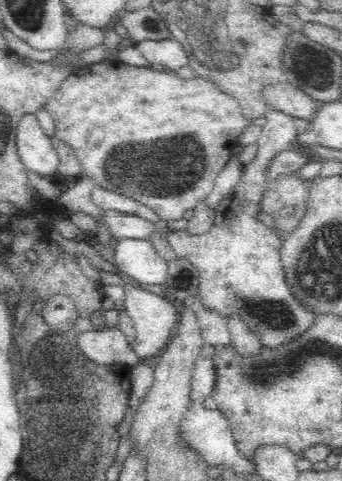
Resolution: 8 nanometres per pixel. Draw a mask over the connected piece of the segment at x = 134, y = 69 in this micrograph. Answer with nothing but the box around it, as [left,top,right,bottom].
[45,60,249,222]

